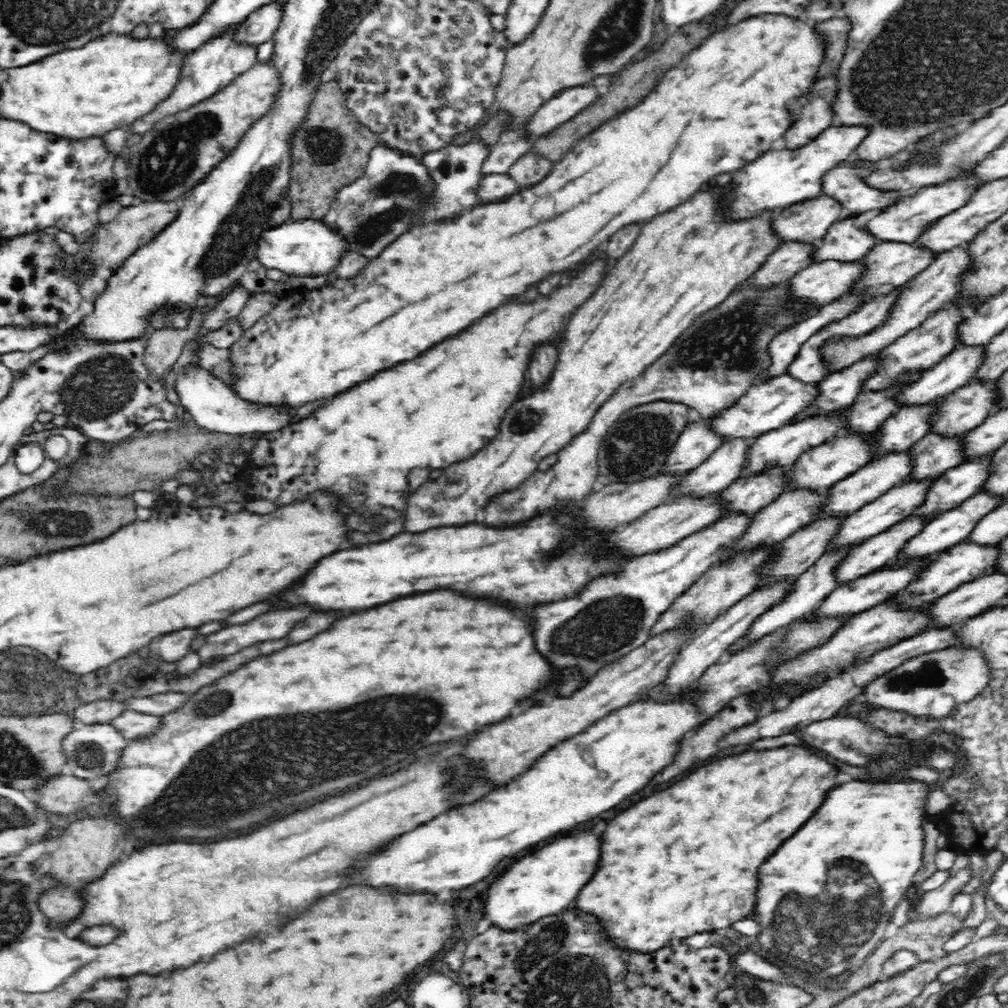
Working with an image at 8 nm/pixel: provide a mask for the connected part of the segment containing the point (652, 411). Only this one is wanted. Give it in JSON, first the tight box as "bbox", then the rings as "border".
{"bbox":[597,401,694,485],"border":[[[656,401],[642,404],[622,413],[609,428],[598,449],[597,481],[603,485],[614,481],[639,481],[653,475],[663,464],[667,451],[684,430],[694,413],[685,404]]]}

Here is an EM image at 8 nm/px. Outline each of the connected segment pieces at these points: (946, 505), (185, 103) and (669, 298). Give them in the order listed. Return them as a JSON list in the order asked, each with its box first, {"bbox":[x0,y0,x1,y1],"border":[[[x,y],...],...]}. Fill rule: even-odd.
[{"bbox":[910,455,988,518],"border":[[[987,455],[945,470],[942,476],[937,476],[928,485],[922,504],[910,515],[931,518],[938,513],[958,507],[964,500],[978,492],[987,477],[988,467]]]},{"bbox":[132,26,257,132],"border":[[[234,26],[230,27],[228,32],[208,40],[206,44],[202,44],[198,50],[191,52],[183,58],[181,62],[180,72],[177,81],[172,87],[172,92],[164,97],[162,104],[158,104],[150,114],[144,114],[142,118],[132,122],[132,130],[134,132],[146,132],[150,130],[156,122],[160,122],[166,116],[174,116],[178,112],[187,111],[190,107],[214,96],[224,87],[227,87],[237,76],[240,76],[245,70],[252,68],[256,62],[257,49],[256,46],[248,46],[247,44],[236,44],[231,39],[231,32]]]},{"bbox":[401,190,781,532],"border":[[[714,190],[695,194],[688,202],[656,216],[650,224],[642,226],[635,244],[606,272],[600,288],[596,288],[596,292],[592,292],[592,296],[584,300],[584,304],[580,304],[570,316],[558,344],[556,368],[552,368],[546,384],[516,400],[506,410],[496,436],[470,460],[462,461],[458,466],[452,464],[452,468],[444,470],[444,478],[440,476],[438,480],[420,486],[408,498],[406,512],[401,516],[403,528],[408,532],[424,532],[433,528],[476,523],[479,512],[484,511],[492,499],[516,491],[525,484],[524,480],[534,475],[538,462],[550,454],[557,454],[577,436],[584,434],[596,412],[620,387],[642,375],[650,364],[655,363],[676,343],[695,318],[726,300],[732,288],[754,274],[766,257],[781,245],[770,228],[774,213],[739,222],[716,218],[716,194],[712,192]]]}]

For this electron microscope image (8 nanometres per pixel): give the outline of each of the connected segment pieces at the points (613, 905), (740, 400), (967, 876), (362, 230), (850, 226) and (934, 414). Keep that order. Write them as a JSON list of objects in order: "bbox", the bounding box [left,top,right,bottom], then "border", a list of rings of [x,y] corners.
[{"bbox":[576,746,836,954],"border":[[[784,746],[784,748],[774,748],[774,750],[752,750],[752,752],[742,752],[736,756],[726,756],[720,760],[714,760],[712,764],[696,768],[692,774],[686,778],[674,782],[670,788],[644,798],[636,806],[624,810],[616,818],[612,818],[606,826],[606,830],[600,834],[600,860],[596,866],[596,872],[592,874],[592,880],[584,884],[584,888],[576,896],[576,912],[578,914],[592,914],[598,920],[598,926],[602,928],[604,936],[608,942],[612,942],[618,950],[622,952],[641,952],[642,954],[656,952],[663,946],[671,942],[681,942],[683,938],[688,938],[693,934],[702,932],[723,932],[730,927],[732,922],[746,918],[752,908],[754,908],[754,892],[756,892],[756,872],[758,866],[764,862],[766,856],[770,856],[808,816],[816,810],[816,806],[822,802],[824,794],[828,788],[834,786],[834,774],[836,770],[832,764],[818,756],[808,756],[810,752],[804,748],[794,748],[794,746]]]},{"bbox":[709,373,817,441],"border":[[[787,373],[762,382],[756,382],[747,388],[747,392],[737,398],[734,405],[720,409],[709,424],[709,429],[728,441],[732,438],[753,440],[757,436],[788,424],[789,418],[804,405],[815,399],[817,390],[814,384],[802,384],[787,376]]]},{"bbox":[910,866,972,918],"border":[[[970,866],[958,871],[953,877],[949,877],[944,884],[931,891],[925,891],[922,900],[911,907],[910,912],[922,918],[932,918],[937,914],[946,912],[950,908],[951,900],[956,893],[962,892],[962,888],[972,879]]]},{"bbox":[321,144,437,257],"border":[[[380,144],[371,150],[364,174],[336,193],[321,222],[344,239],[348,251],[375,257],[384,246],[406,232],[410,224],[416,223],[429,204],[428,200],[437,197],[434,192],[436,181],[422,161],[412,154]]]},{"bbox":[811,218,880,262],"border":[[[844,218],[828,227],[828,232],[814,244],[811,257],[814,262],[837,260],[859,261],[866,251],[880,243],[862,231],[862,218]]]},{"bbox":[927,380,996,438],"border":[[[972,380],[966,386],[956,389],[936,402],[935,409],[929,414],[927,432],[943,436],[943,438],[961,437],[964,433],[978,426],[988,415],[993,414],[994,410],[996,410],[995,385],[982,386],[979,381]]]}]

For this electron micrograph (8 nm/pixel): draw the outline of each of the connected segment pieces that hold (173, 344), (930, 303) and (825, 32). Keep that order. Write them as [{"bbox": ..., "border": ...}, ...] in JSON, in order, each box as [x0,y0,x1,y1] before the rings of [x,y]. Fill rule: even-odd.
[{"bbox":[144,308,204,379],"border":[[[194,308],[188,326],[184,328],[170,325],[152,329],[145,337],[144,364],[154,379],[162,378],[182,354],[183,347],[196,337],[201,328],[204,314]]]},{"bbox":[820,247,969,374],"border":[[[966,247],[954,248],[951,252],[944,252],[938,255],[920,274],[910,278],[900,285],[895,291],[895,299],[887,312],[885,321],[876,328],[859,335],[830,335],[826,342],[820,346],[820,356],[825,370],[834,374],[842,372],[857,362],[864,360],[866,356],[875,356],[882,348],[892,344],[905,332],[916,328],[925,318],[944,308],[944,304],[952,300],[957,293],[960,284],[960,273],[969,264],[969,256]]]},{"bbox":[812,18,849,78],"border":[[[830,18],[822,22],[812,22],[812,27],[823,42],[823,57],[814,78],[828,78],[838,68],[845,51],[845,37],[849,29],[846,19]]]}]

